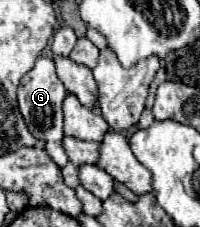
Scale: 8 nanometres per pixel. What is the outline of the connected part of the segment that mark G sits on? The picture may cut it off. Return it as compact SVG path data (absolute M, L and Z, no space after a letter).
M39 57L35 61L35 67L21 79L19 93L17 93L19 109L21 109L21 115L23 115L29 131L39 141L45 143L45 151L51 155L51 159L59 167L65 167L69 163L69 157L61 147L61 139L63 139L63 111L61 111L61 105L63 105L65 95L67 95L67 91L65 91L61 79L57 77L53 59L49 59L49 57Z

